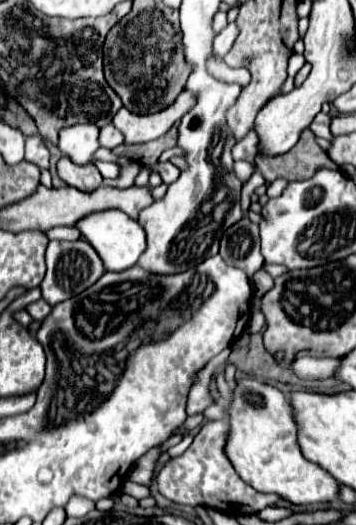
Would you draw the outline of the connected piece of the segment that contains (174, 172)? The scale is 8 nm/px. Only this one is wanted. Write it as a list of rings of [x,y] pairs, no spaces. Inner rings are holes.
[[[157,163],[155,167],[149,167],[151,171],[159,171],[161,173],[161,177],[163,177],[163,181],[169,185],[169,183],[173,183],[173,181],[177,181],[177,177],[179,177],[179,169],[173,165],[173,163]]]

